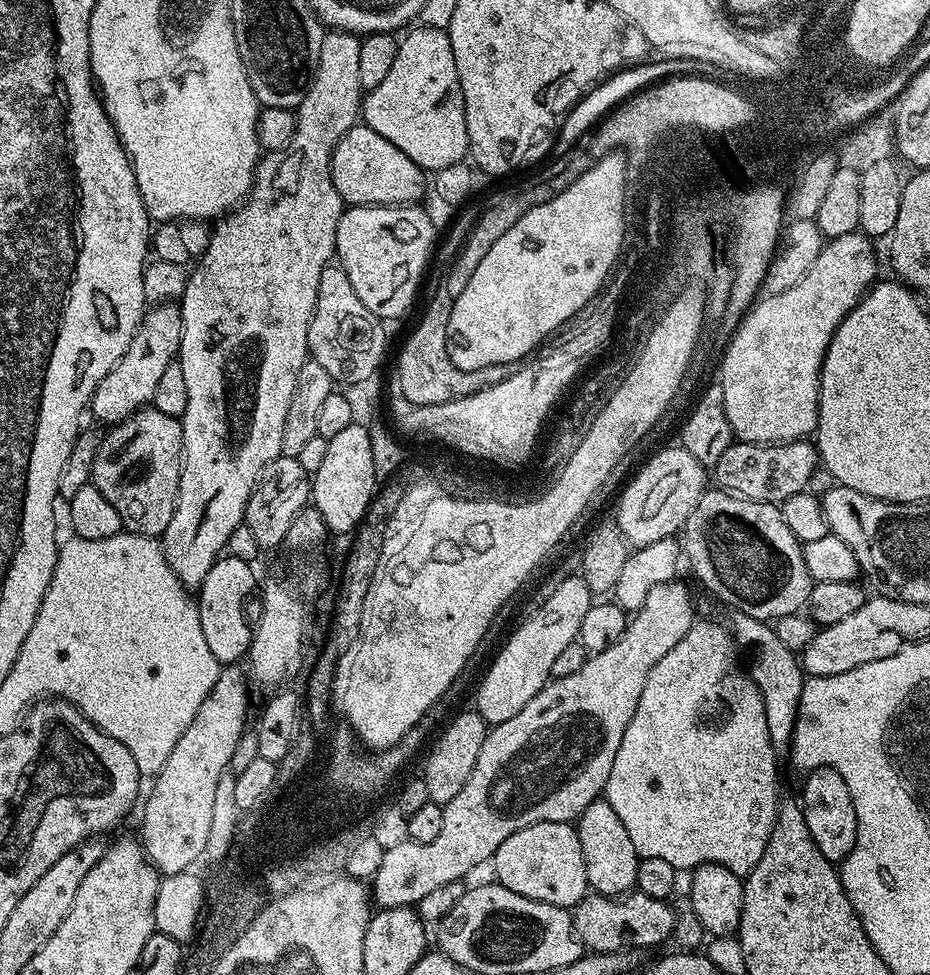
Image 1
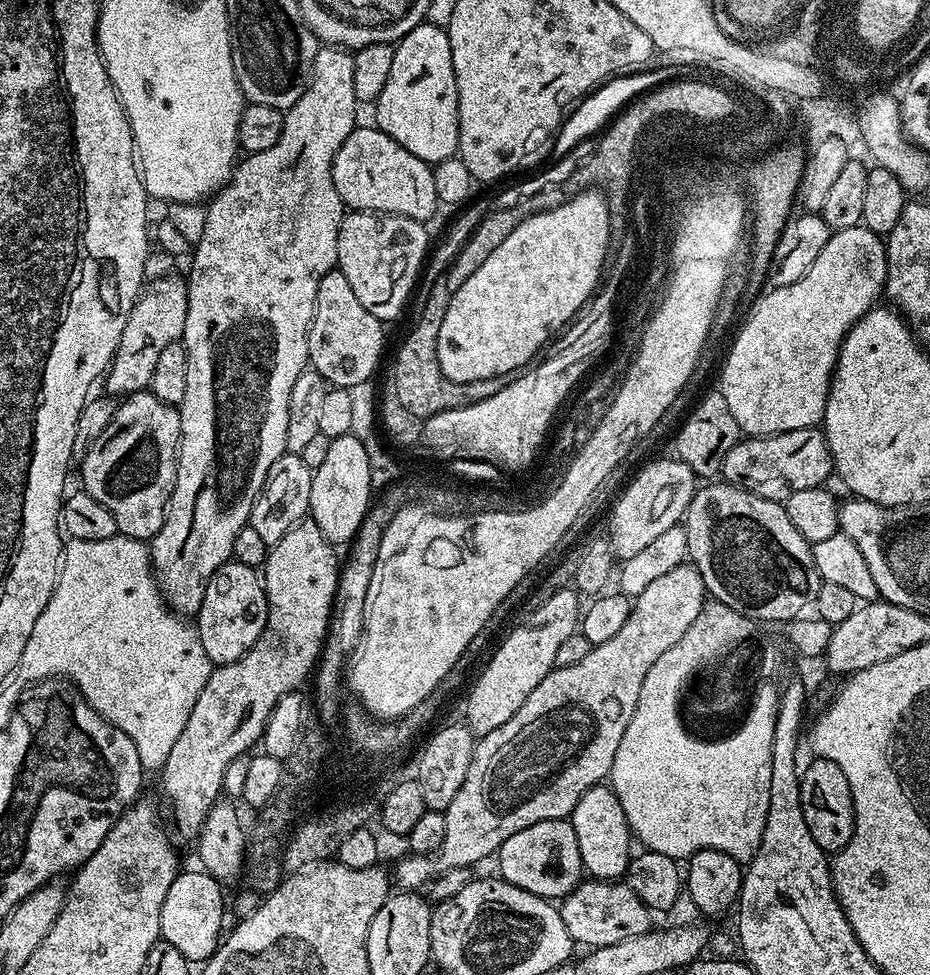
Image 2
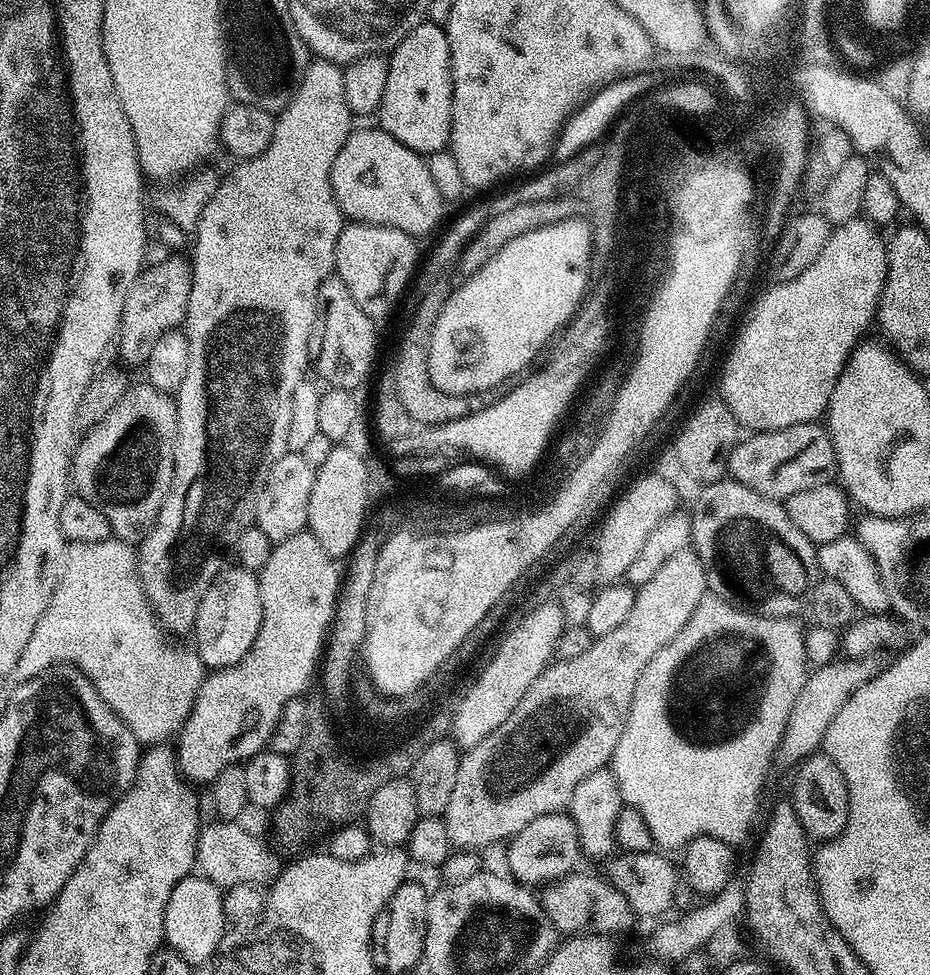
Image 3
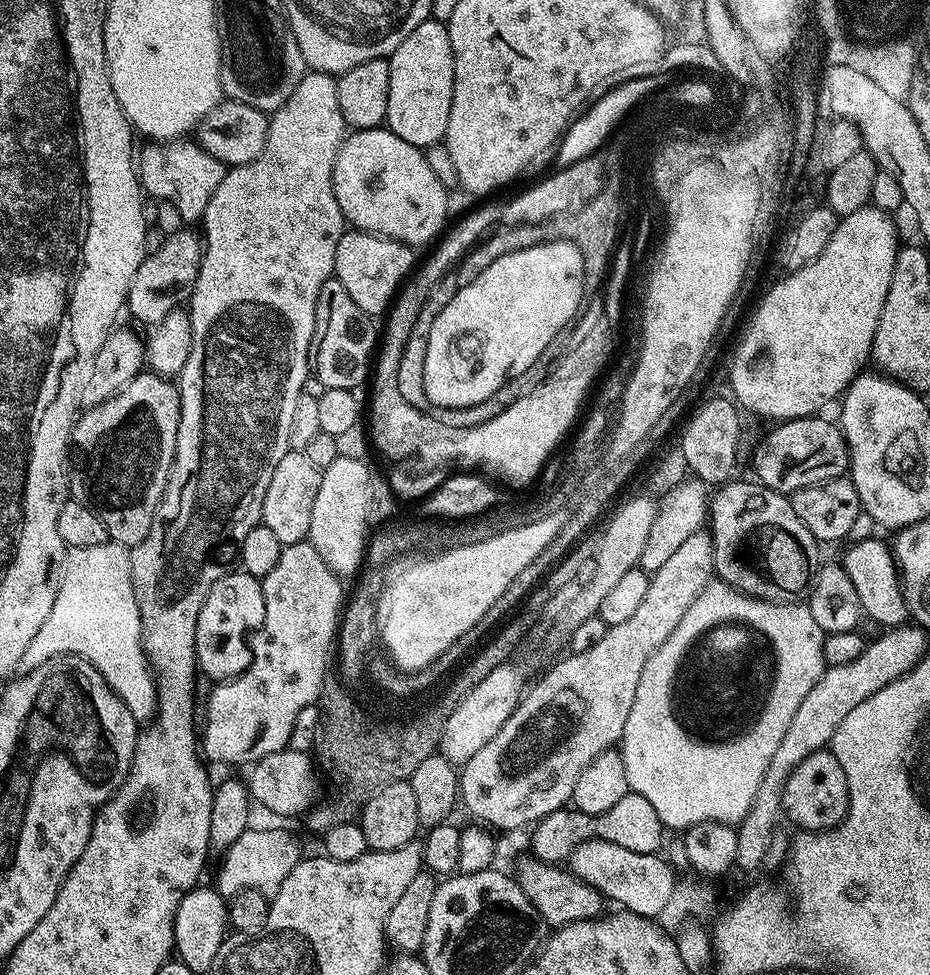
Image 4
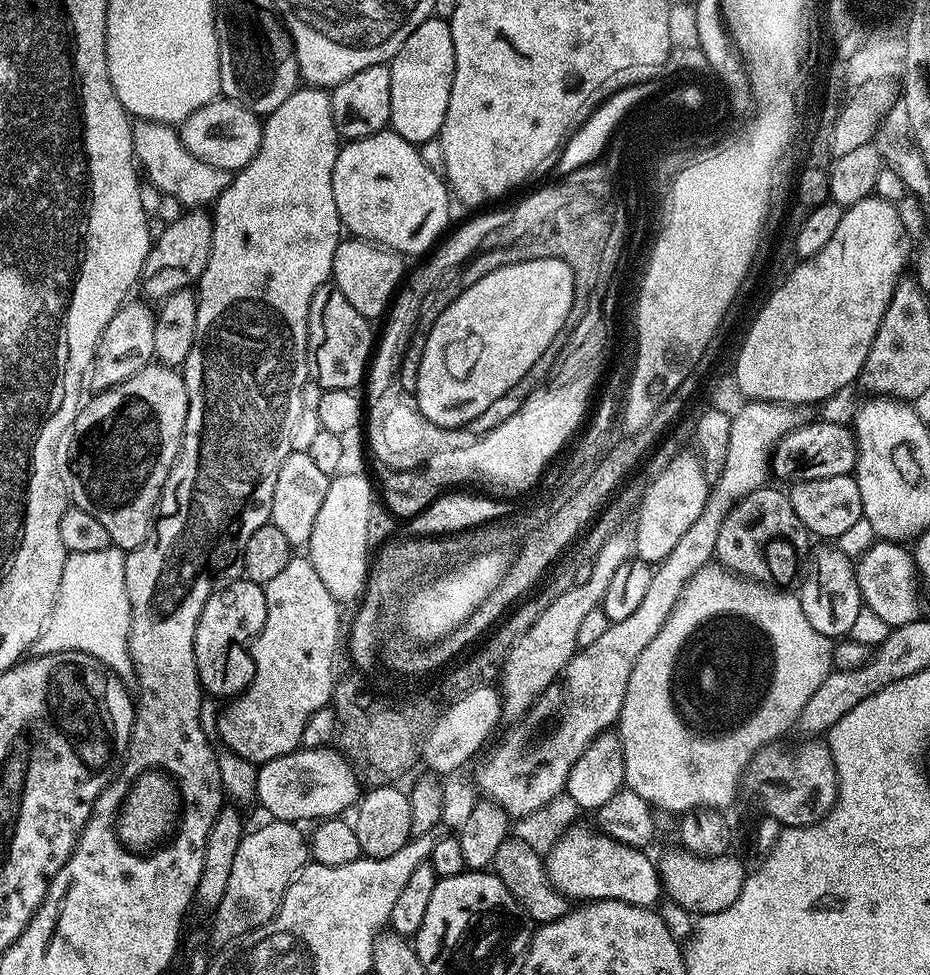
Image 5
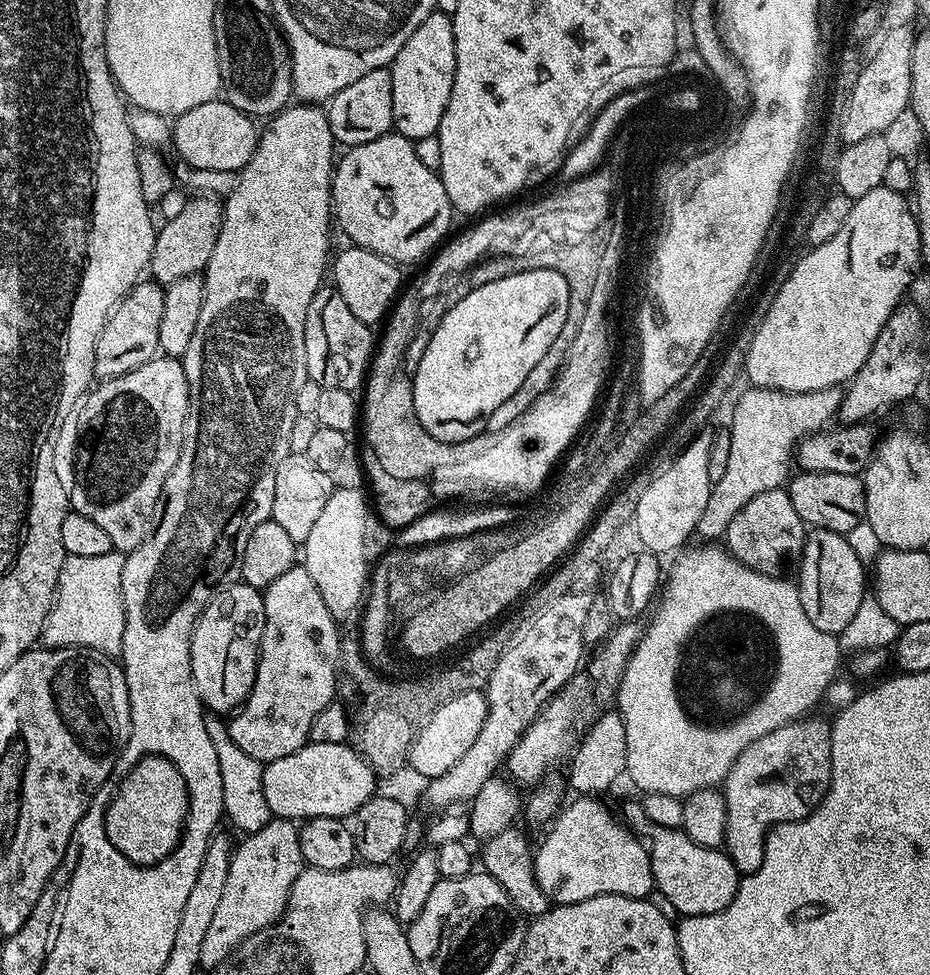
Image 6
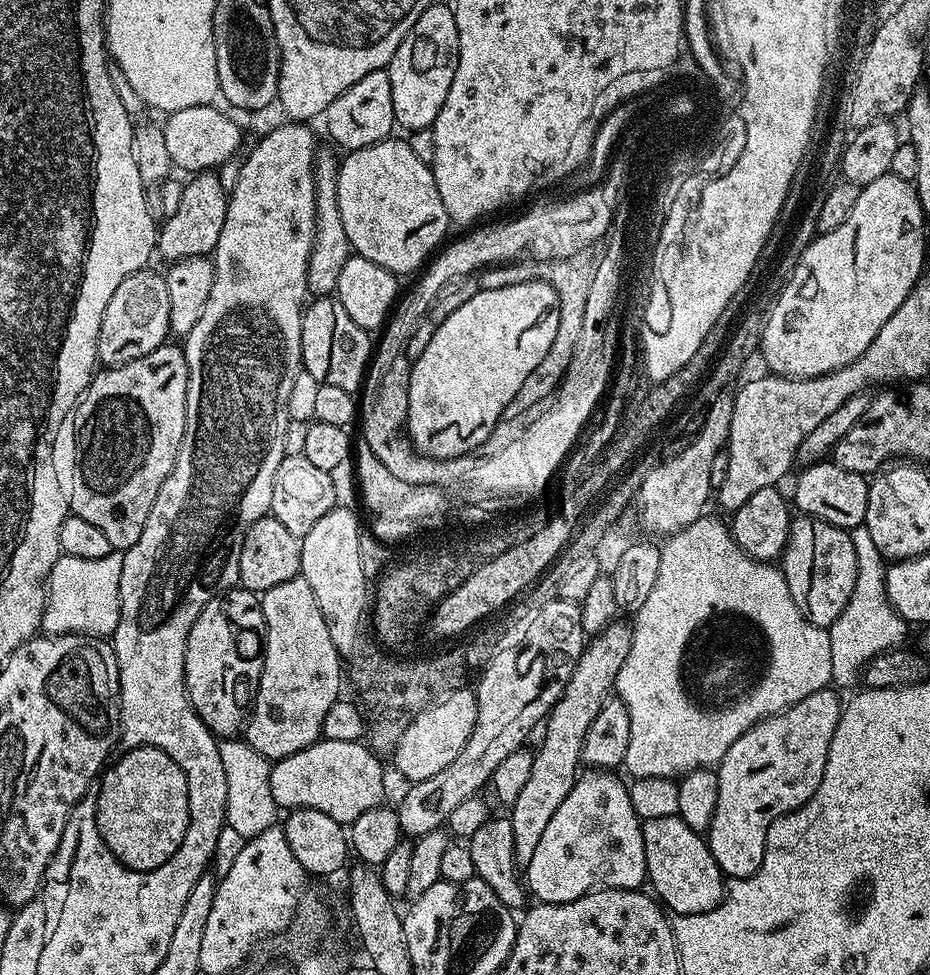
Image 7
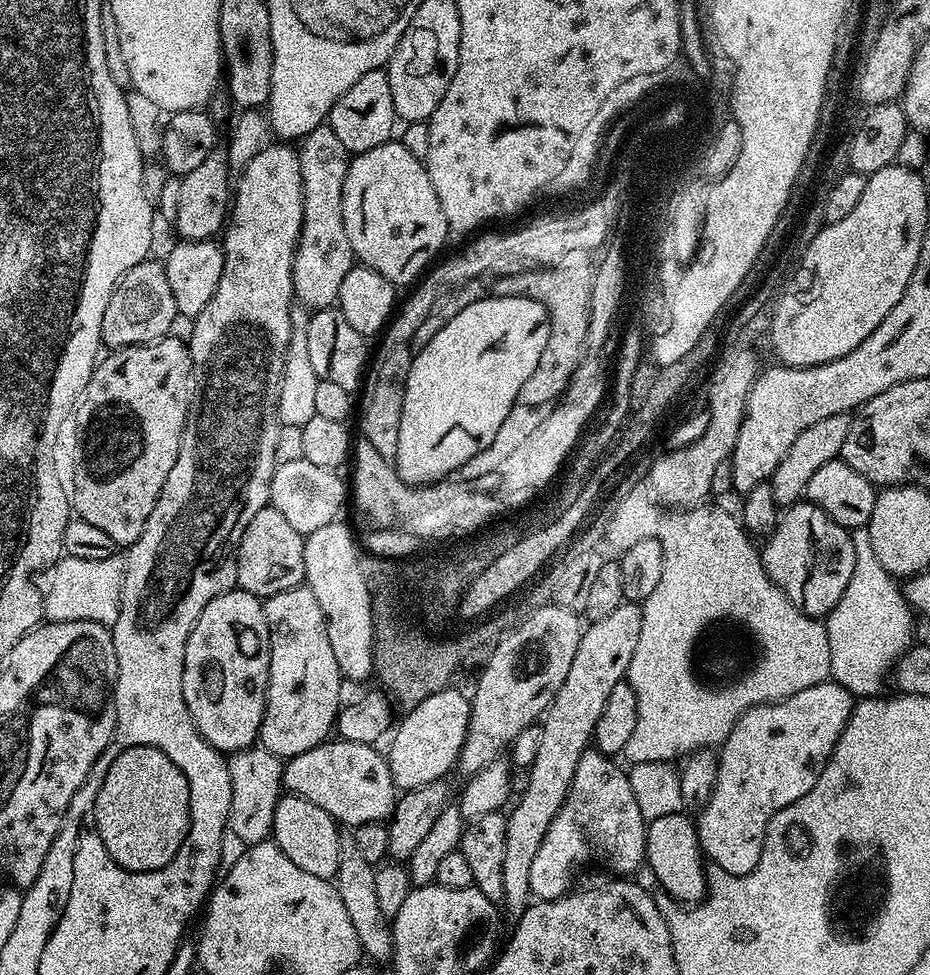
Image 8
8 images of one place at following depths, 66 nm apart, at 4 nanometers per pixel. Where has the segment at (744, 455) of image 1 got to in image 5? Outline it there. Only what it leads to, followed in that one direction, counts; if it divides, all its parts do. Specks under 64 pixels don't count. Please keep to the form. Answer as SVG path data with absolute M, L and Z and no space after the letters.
M816 420L813 424L801 423L789 430L770 453L770 472L773 477L785 480L788 486L818 478L847 476L856 467L856 438L851 427Z

